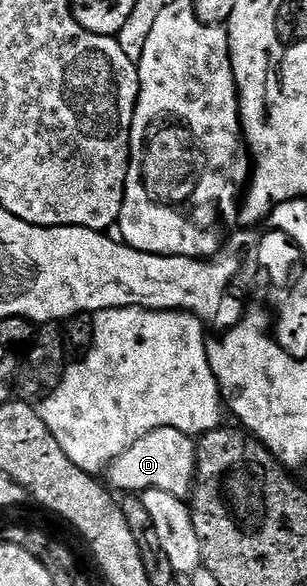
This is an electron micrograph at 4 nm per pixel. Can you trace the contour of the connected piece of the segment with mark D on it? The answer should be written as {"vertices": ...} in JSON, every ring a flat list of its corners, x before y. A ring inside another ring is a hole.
{"vertices":[[156,428,150,430,148,436,140,436,140,440,136,440,136,444,128,448,128,452,118,454,113,464,105,471,104,478,115,491,163,490,186,500,193,491,197,468,198,447,191,435,176,428]]}

